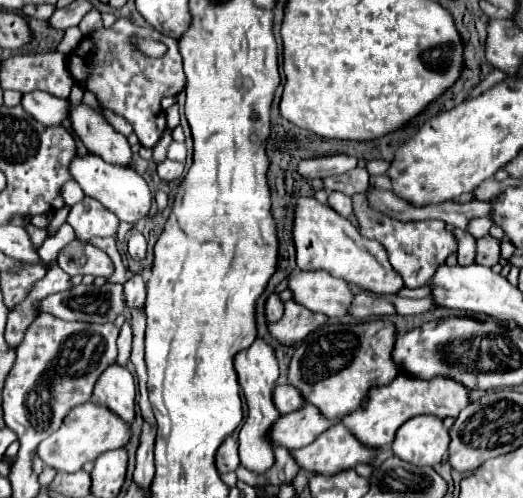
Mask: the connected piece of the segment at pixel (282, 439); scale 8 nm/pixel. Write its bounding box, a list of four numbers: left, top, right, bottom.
[270,404,338,448]

